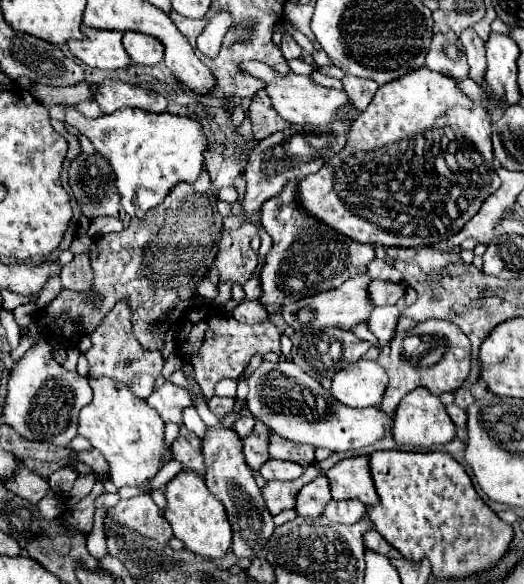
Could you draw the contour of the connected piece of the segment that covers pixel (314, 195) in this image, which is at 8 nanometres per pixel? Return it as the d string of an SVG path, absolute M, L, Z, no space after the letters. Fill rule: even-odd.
M424 68L380 86L370 106L352 124L344 150L328 160L320 172L300 180L296 194L298 206L320 224L362 244L418 248L446 242L460 232L480 210L484 198L500 188L500 178L492 168L492 122L484 106L470 104L456 88L448 92L446 88L440 88L436 92L436 86L456 86L456 82Z

